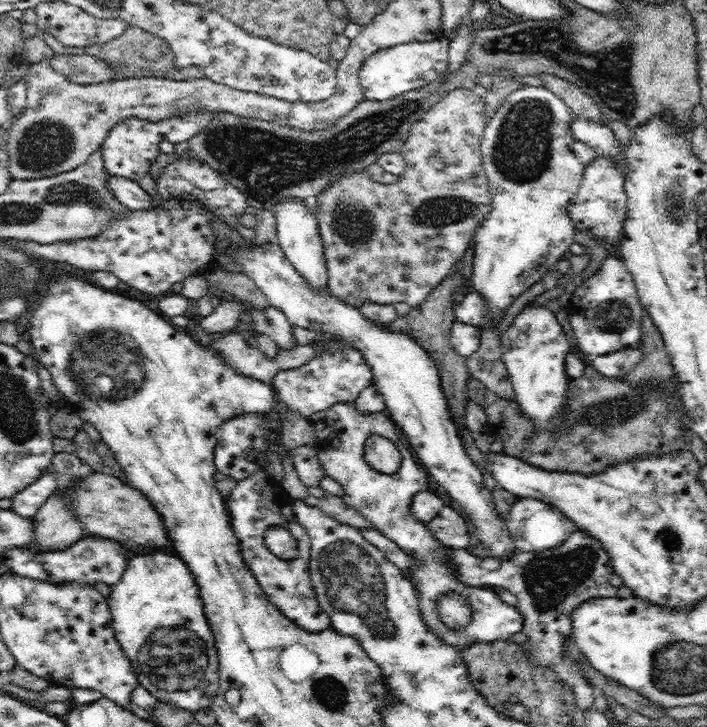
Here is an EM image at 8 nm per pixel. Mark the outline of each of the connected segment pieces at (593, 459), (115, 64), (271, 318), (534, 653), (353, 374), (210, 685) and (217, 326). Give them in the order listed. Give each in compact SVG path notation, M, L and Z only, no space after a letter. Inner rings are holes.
M592 365L584 374L568 382L568 394L562 418L554 428L538 428L512 398L502 398L474 377L468 379L469 400L484 409L492 437L500 438L503 451L548 471L600 474L604 468L628 462L646 454L674 454L687 448L683 435L685 411L669 400L679 394L680 381L675 374L660 384L632 384L625 378L604 376Z
M129 26L118 38L102 44L85 47L86 55L108 62L114 71L114 79L122 80L133 77L155 77L174 81L194 80L205 77L204 70L196 66L176 69L175 54L168 47L166 40L152 35L141 28Z
M268 306L264 310L250 308L252 320L258 334L265 334L276 342L279 350L290 350L297 346L292 329L294 326L286 315L276 307Z
M576 529L561 546L541 552L518 551L514 557L500 560L492 556L483 559L472 556L467 549L447 548L449 564L465 586L489 587L510 591L518 600L518 610L524 617L521 632L526 634L523 644L536 666L553 666L563 652L564 640L572 635L572 616L580 604L588 600L617 596L617 588L610 584L613 570L609 553L596 538Z
M342 341L314 342L319 348L318 354L302 364L300 368L278 371L271 386L273 392L288 411L296 411L308 419L311 414L326 410L339 402L354 403L363 388L370 386L374 375L364 360L362 351L354 348L342 347Z
M176 554L136 556L107 598L116 641L132 661L139 685L163 703L192 711L209 709L219 690L215 638L192 572Z
M220 301L216 304L214 312L212 314L209 314L205 317L198 317L194 321L197 323L199 321L200 327L202 327L202 331L206 333L214 333L214 332L220 332L220 333L226 333L231 332L236 328L236 324L240 322L240 316L246 312L246 306L244 306L244 303L242 301Z

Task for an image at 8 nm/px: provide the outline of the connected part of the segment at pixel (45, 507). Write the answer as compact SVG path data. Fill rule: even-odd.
M57 493L46 499L34 514L35 542L40 551L62 551L87 536L82 523L70 513L70 507Z

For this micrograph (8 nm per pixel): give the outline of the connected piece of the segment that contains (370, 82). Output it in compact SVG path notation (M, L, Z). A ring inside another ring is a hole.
M442 36L431 41L408 41L378 50L364 61L358 72L365 99L386 102L436 81L449 66L449 43L450 39Z

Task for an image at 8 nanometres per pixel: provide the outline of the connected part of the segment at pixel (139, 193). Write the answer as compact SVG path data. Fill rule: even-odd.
M108 176L108 187L113 196L130 211L148 211L153 208L153 199L134 180Z

